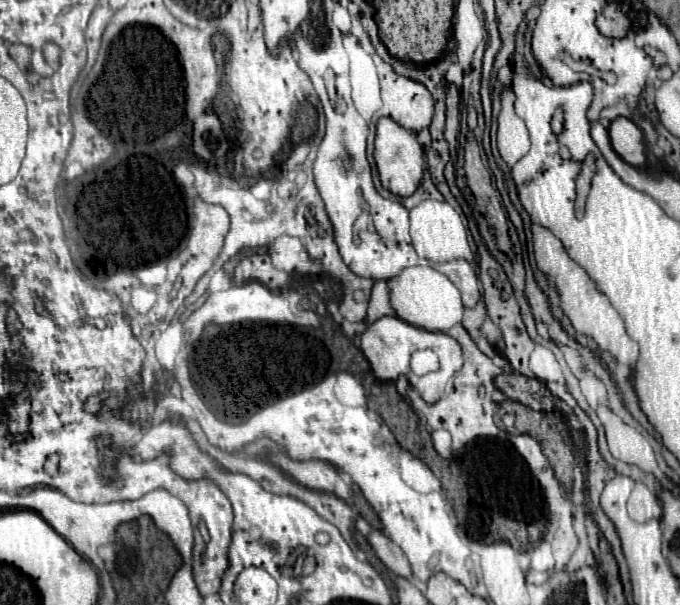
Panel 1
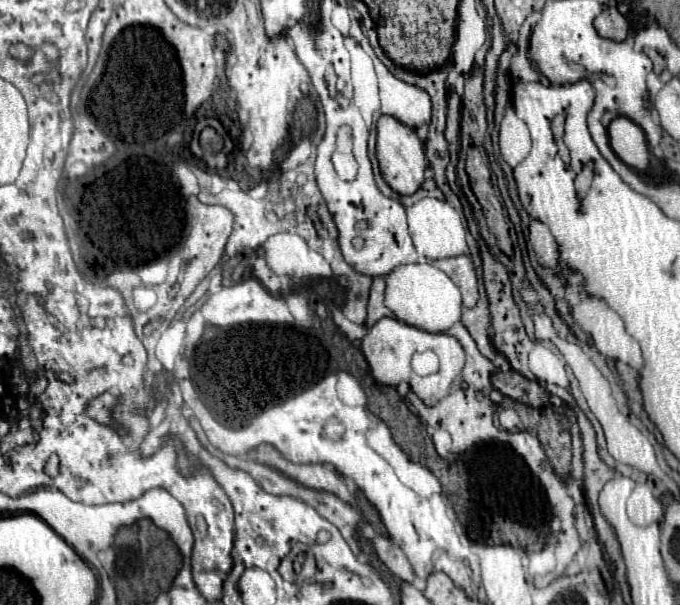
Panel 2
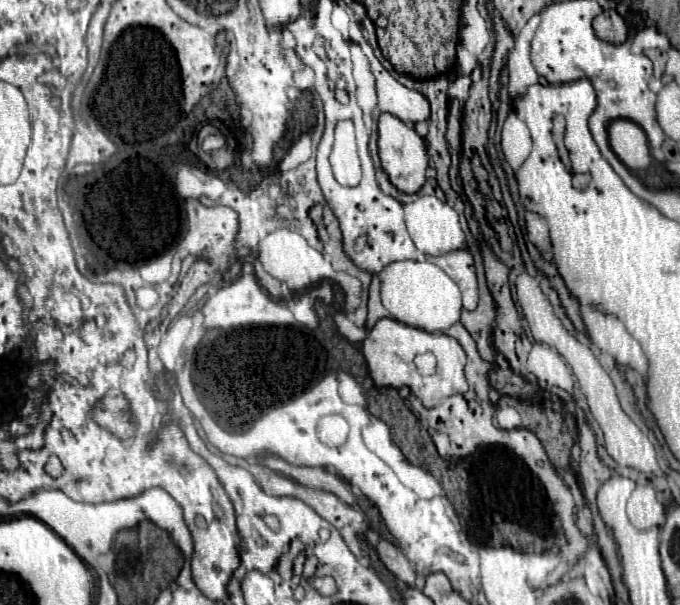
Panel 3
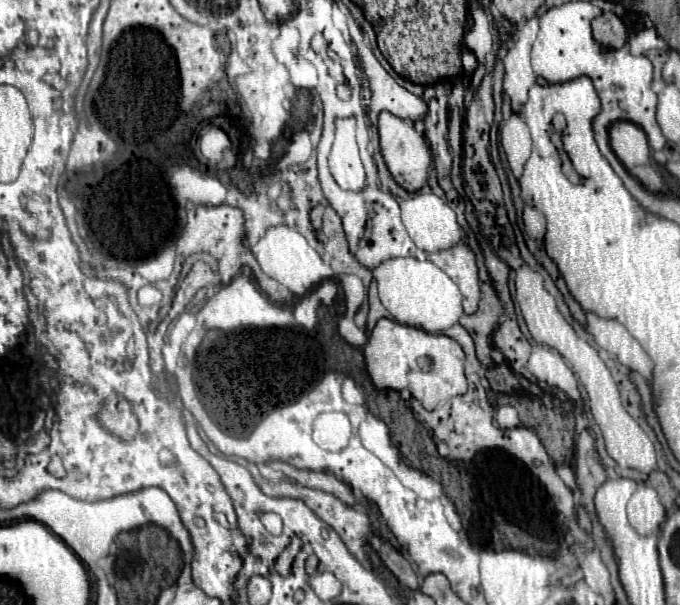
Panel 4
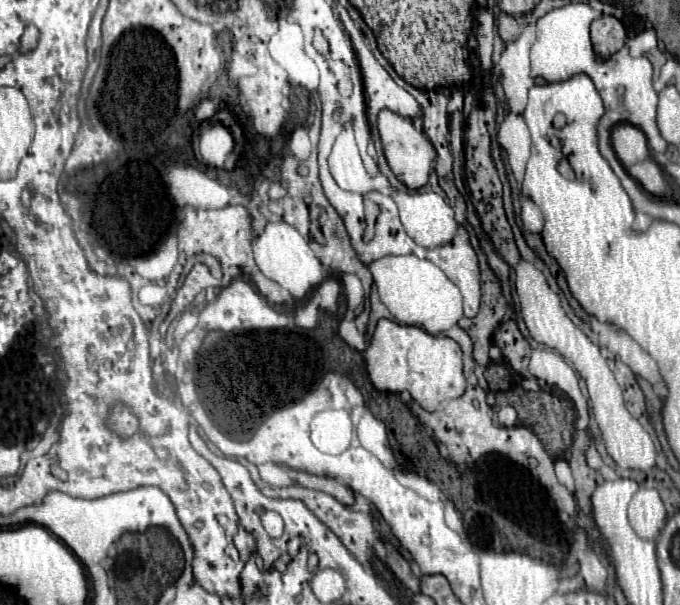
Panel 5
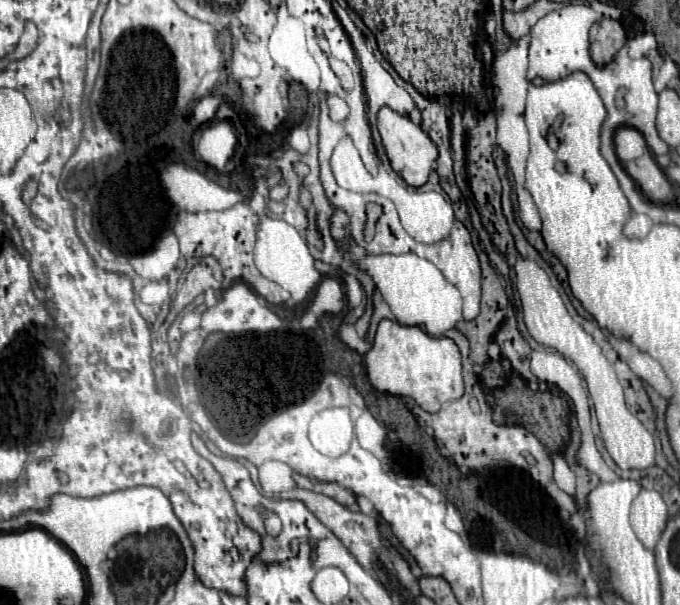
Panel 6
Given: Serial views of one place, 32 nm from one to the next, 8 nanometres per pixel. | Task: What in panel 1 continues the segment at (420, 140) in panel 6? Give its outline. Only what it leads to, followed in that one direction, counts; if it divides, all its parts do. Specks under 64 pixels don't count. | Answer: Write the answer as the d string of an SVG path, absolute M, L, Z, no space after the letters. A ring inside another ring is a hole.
M380 118L378 120L378 130L376 130L376 140L374 140L374 160L378 168L378 176L382 182L382 188L390 190L396 196L412 196L414 190L418 188L422 174L424 174L424 148L420 146L418 138L414 132L408 132L406 128L400 128L394 120Z

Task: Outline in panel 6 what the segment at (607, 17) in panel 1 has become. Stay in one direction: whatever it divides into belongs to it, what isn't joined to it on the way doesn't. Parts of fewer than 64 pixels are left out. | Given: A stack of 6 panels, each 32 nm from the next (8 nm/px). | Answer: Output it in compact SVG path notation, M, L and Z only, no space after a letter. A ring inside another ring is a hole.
M602 18L590 28L590 50L596 64L608 64L608 60L612 60L612 56L624 46L624 42L626 34L618 20Z

